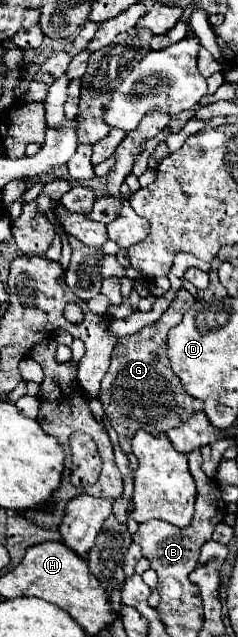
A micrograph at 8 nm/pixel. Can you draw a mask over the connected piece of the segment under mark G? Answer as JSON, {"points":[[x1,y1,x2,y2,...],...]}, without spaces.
{"points":[[179,289,177,299,161,315,159,321,143,327,133,335,119,337,117,347,113,349,113,355,111,355,111,367,105,379,101,381,99,401,103,405,107,419,111,422,111,427,119,435,119,443,125,455,129,457,131,469,137,467,137,457,131,451,131,437,135,435,137,429,145,429,157,435,171,427,177,427,177,423,183,423,195,411,203,411,203,403,185,393,179,379,173,377,173,371,169,371,169,359,165,359,165,339,169,329,181,321,181,315,193,303,195,303,195,297,189,291]]}

